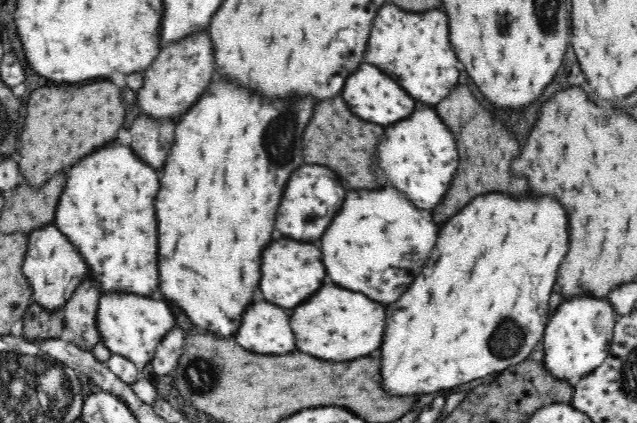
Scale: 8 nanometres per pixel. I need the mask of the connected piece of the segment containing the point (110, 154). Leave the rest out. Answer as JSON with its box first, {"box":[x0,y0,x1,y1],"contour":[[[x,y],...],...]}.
{"box":[53,142,160,296],"contour":[[[112,142],[86,156],[68,172],[53,224],[84,256],[92,278],[103,292],[152,296],[158,290],[158,232],[154,200],[160,188],[156,172],[128,146]]]}

